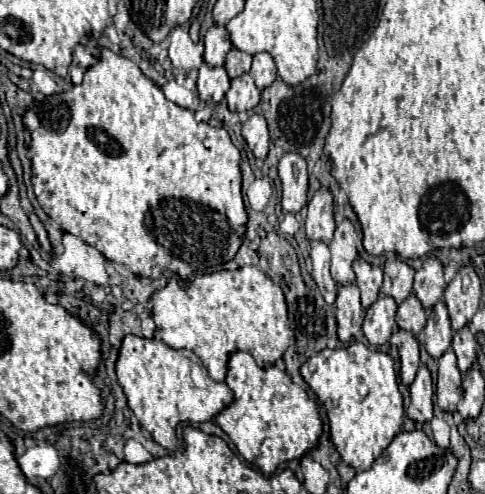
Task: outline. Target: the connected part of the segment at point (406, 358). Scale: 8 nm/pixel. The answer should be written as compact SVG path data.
M396 330L394 336L390 338L390 344L398 348L400 354L400 380L404 386L410 386L416 370L420 366L420 350L419 343L412 334L408 334L406 330Z

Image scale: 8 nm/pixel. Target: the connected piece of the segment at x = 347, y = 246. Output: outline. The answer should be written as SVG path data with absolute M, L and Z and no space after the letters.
M342 220L334 230L334 240L330 242L332 252L332 278L338 286L354 282L352 262L358 256L356 252L356 230L350 220Z

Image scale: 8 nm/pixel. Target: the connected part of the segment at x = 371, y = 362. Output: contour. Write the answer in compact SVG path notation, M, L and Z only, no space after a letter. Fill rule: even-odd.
M350 344L346 348L338 350L322 350L316 356L308 358L300 366L300 374L304 382L312 388L312 392L318 396L322 406L326 408L328 416L328 426L330 426L330 442L340 454L340 460L346 466L352 466L356 470L368 470L372 462L386 450L388 442L400 432L402 426L402 416L404 416L404 406L402 406L402 396L398 392L398 378L394 372L394 362L386 352L374 352L366 348L364 344Z

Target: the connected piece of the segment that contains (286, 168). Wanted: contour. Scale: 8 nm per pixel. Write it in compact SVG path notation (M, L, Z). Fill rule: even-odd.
M284 154L278 164L278 178L280 178L280 192L282 192L282 210L298 214L306 204L308 192L308 172L306 160L298 154Z

